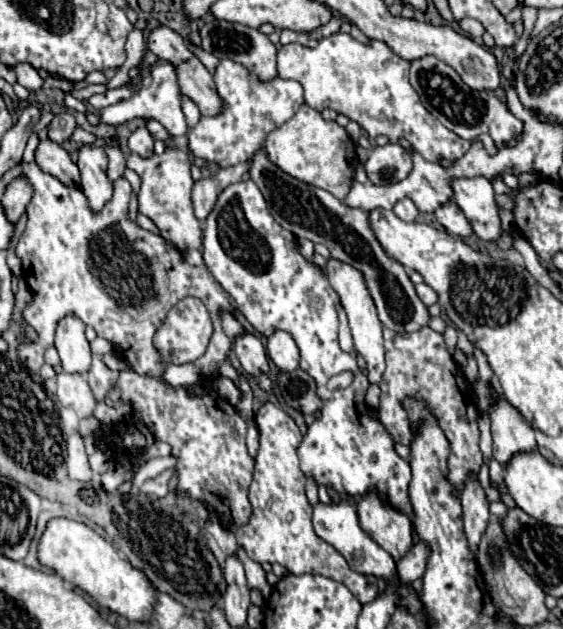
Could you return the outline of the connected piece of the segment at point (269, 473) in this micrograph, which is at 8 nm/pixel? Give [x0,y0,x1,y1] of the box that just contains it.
[234,402,378,604]

